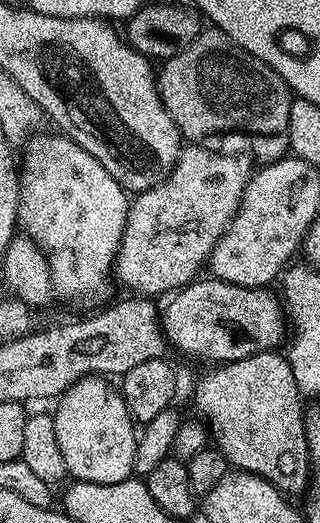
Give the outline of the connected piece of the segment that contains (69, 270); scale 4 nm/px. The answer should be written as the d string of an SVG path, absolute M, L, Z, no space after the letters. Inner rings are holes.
M67 134L56 135L60 136L44 136L41 140L33 139L31 141L31 144L33 143L32 149L25 154L24 160L22 156L22 171L19 173L20 193L17 202L16 219L19 227L22 229L23 235L29 236L44 252L46 259L48 259L48 269L50 270L50 278L52 279L53 293L57 297L61 296L64 300L84 300L87 296L98 295L107 286L108 280L110 284L110 277L113 275L116 262L116 251L120 249L122 234L126 226L130 196L126 189L112 177L110 170L106 170L106 166L102 166L102 162L98 162L98 158L94 158L94 154L82 150L82 146L78 146L78 142L71 140Z

